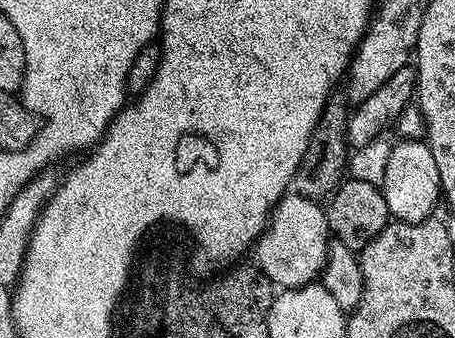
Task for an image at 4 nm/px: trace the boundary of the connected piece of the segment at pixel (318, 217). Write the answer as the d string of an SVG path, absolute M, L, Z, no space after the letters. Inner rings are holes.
M290 191L276 202L270 211L270 220L258 236L252 253L258 256L257 268L279 290L300 289L319 280L326 266L326 249L332 234L326 222L326 210L321 204L299 193Z

